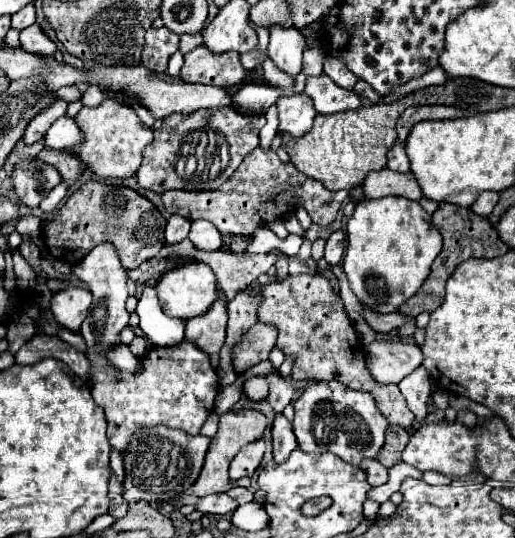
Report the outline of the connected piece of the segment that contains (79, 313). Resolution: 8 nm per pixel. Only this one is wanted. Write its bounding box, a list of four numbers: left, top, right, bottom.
[51,287,91,333]

